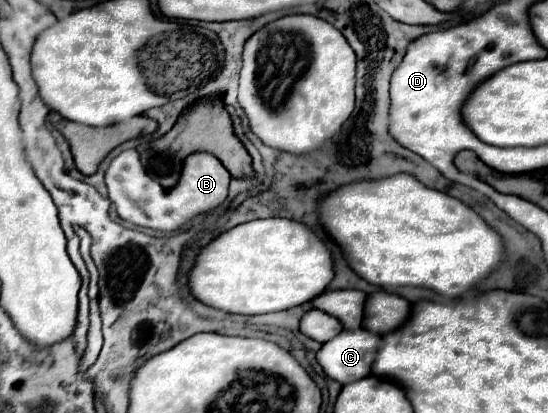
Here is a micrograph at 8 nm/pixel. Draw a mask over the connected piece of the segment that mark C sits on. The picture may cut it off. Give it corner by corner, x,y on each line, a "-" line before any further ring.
345,329
343,335
337,335
319,349
317,361
331,379
347,385
371,375
379,345
381,337
371,335
367,329

